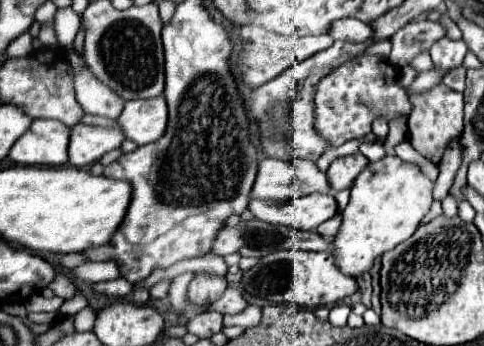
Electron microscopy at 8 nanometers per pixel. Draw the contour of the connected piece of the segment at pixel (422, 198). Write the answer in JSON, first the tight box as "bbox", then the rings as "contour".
{"bbox":[332,157,434,279],"contour":[[[384,157],[378,163],[370,163],[356,177],[350,203],[342,211],[342,225],[332,239],[332,257],[340,271],[358,279],[372,269],[376,257],[382,257],[382,253],[412,237],[420,219],[430,211],[432,187],[434,183],[416,165],[398,157]]]}

